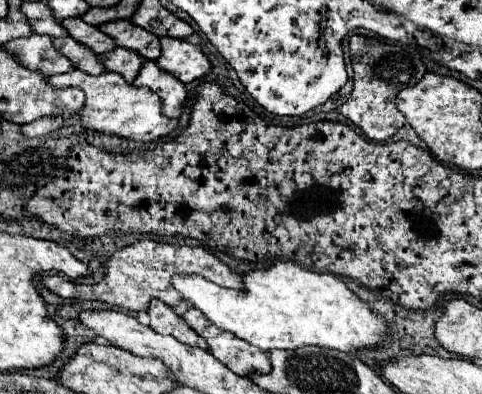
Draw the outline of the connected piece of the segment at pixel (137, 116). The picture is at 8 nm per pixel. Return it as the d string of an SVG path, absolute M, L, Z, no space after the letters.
M74 70L46 78L52 88L80 88L86 94L84 110L80 112L80 124L88 130L96 130L102 134L112 134L136 142L154 142L166 134L170 134L178 122L160 114L160 98L150 88L136 88L128 84L116 72L104 72L100 76L88 76L86 72Z

